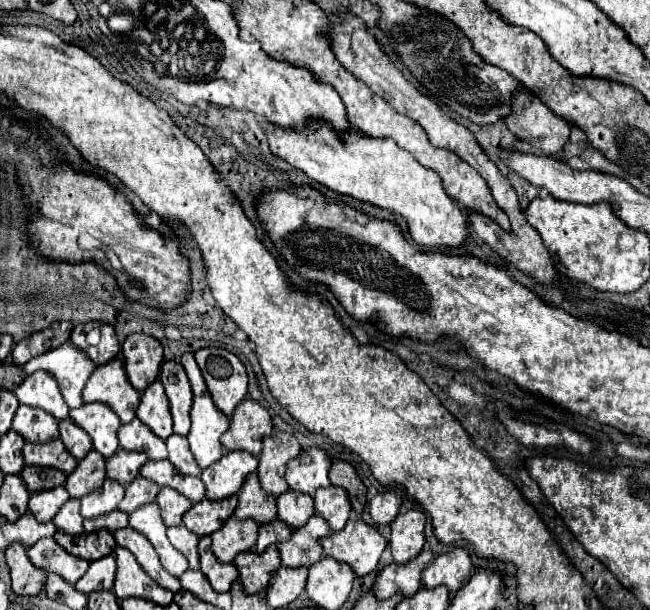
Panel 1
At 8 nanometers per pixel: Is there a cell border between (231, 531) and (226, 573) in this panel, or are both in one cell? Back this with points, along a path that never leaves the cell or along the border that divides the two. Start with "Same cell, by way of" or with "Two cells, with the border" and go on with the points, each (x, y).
Two cells, with the border (211, 536), (211, 549), (213, 550), (215, 557), (217, 557), (217, 559), (221, 561), (221, 563), (233, 562)

